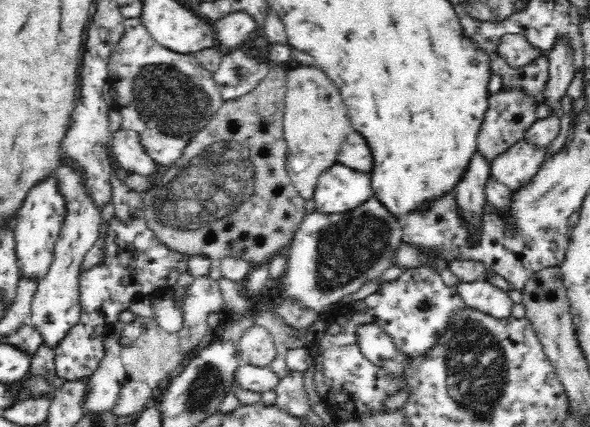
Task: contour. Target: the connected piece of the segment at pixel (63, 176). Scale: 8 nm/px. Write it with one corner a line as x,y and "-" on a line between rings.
69,164
59,165
54,175
59,180
61,194
65,195
67,213
59,239
54,246
53,262
45,277
38,281
28,320
31,326
39,330
43,344
51,347
53,352
81,318
80,275
83,261
89,249
92,249
95,241
99,239
98,229
101,225
101,211
93,205
93,200
89,199
90,196
82,185
81,175
74,173
74,169

